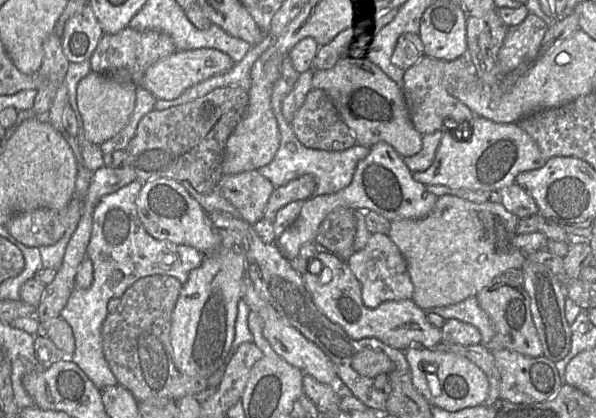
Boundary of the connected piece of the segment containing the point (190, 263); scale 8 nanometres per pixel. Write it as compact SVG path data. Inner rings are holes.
M139 180L133 181L118 191L104 196L95 207L92 232L86 253L93 263L93 282L88 289L75 287L65 307L61 311L61 318L71 326L75 338L75 351L69 360L76 363L100 390L107 386L118 384L105 358L102 343L102 325L109 314L109 301L113 298L121 298L130 286L139 279L147 276L169 275L175 277L182 284L185 284L190 272L201 265L205 256L194 247L175 244L168 240L158 240L146 231L138 217L136 207L136 199L142 185L143 183Z

